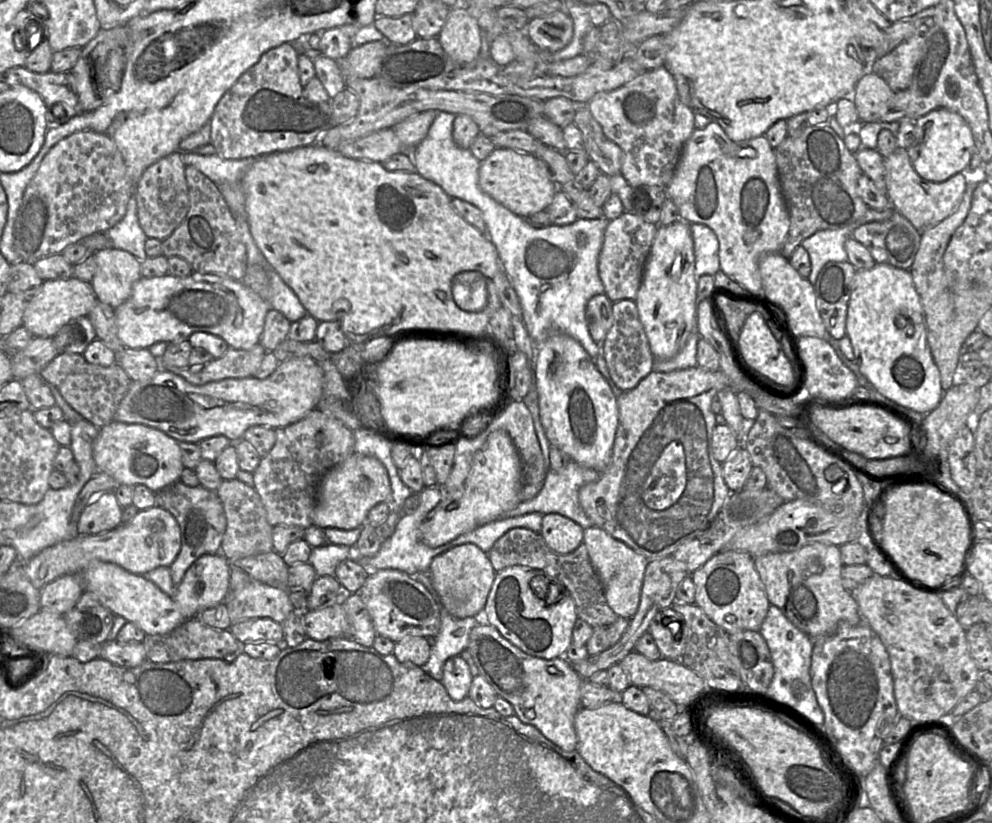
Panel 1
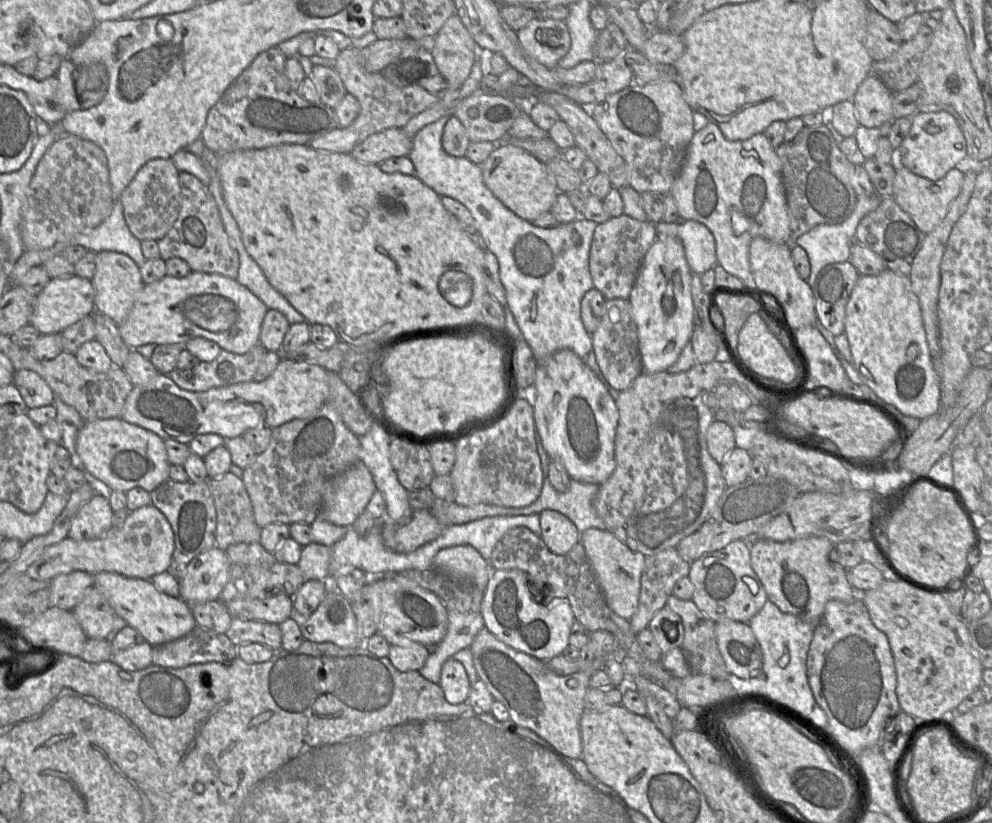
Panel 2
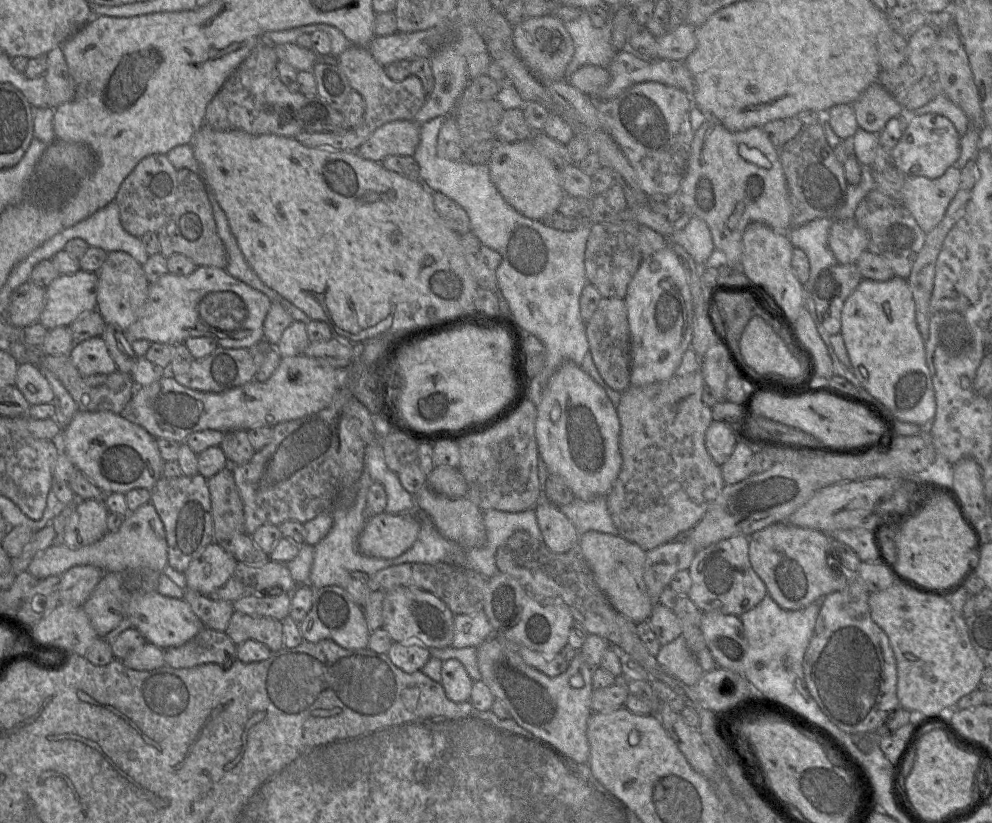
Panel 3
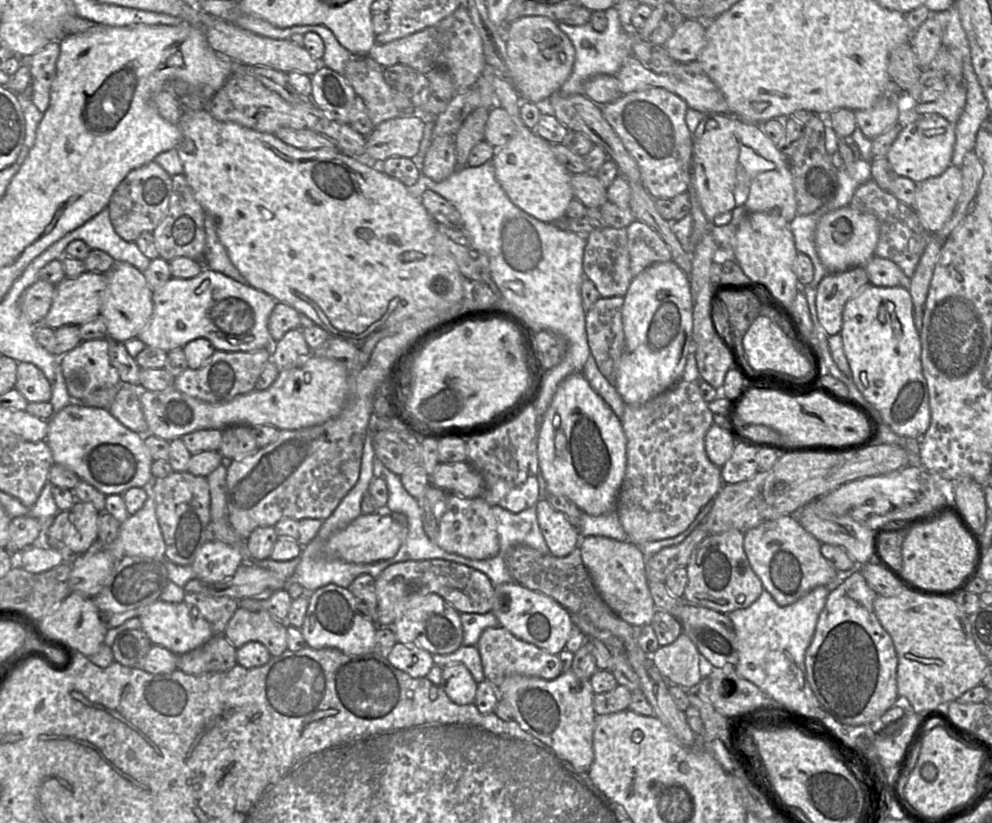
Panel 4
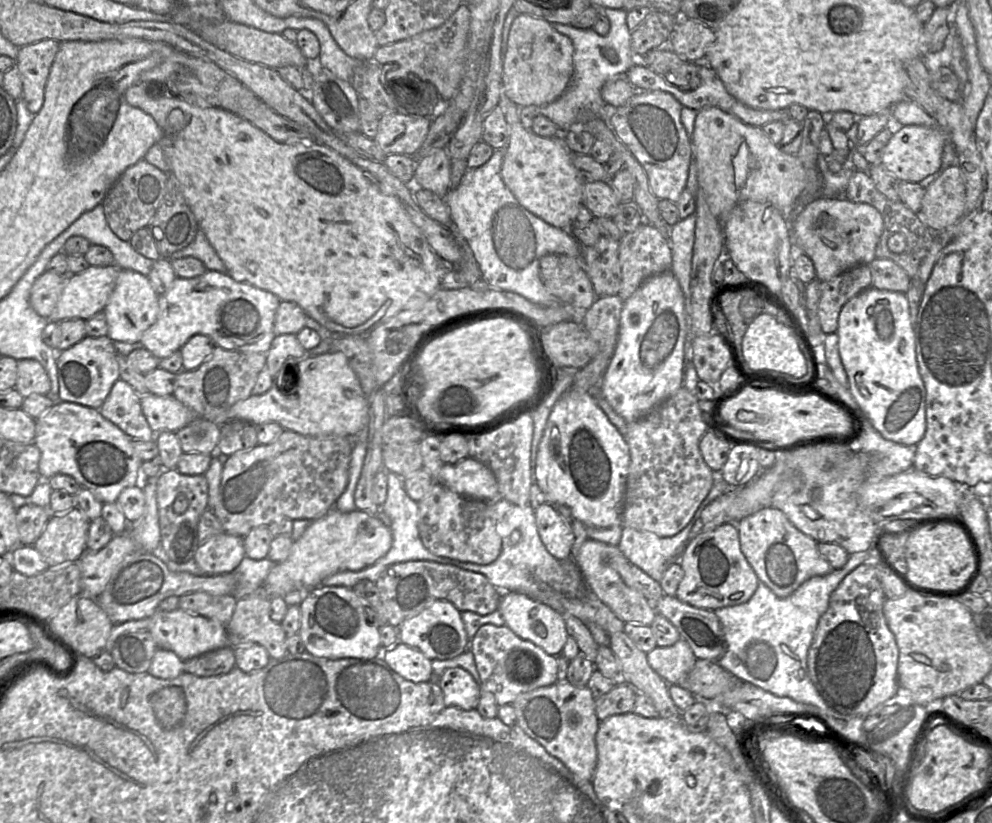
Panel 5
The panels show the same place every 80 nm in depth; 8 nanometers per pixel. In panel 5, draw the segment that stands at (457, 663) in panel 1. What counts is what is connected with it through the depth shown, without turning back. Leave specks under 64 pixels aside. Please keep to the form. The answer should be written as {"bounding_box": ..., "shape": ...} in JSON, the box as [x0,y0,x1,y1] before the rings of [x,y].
{"bounding_box":[440,667,480,710],"shape":[[[450,667],[440,675],[440,686],[446,704],[463,710],[476,709],[480,685],[472,675],[462,667]]]}

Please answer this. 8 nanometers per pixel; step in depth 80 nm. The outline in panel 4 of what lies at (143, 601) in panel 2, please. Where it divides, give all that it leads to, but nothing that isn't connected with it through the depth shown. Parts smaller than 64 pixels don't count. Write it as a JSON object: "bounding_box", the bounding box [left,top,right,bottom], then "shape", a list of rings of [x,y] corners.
{"bounding_box":[139,599,215,655],"shape":[[[158,599],[146,607],[139,618],[141,629],[148,635],[153,645],[165,647],[177,655],[195,649],[215,634],[210,623],[184,601],[176,603]]]}

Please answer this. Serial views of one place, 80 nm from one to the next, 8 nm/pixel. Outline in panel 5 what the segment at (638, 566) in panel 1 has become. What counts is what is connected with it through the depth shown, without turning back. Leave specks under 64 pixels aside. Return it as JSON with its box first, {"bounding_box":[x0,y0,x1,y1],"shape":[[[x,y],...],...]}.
{"bounding_box":[574,538,657,626],"shape":[[[588,538],[581,546],[574,560],[579,566],[586,585],[612,612],[624,623],[636,623],[651,626],[657,612],[651,603],[638,590],[624,583],[619,574],[608,565],[608,557],[612,553],[622,553],[617,546]]]}

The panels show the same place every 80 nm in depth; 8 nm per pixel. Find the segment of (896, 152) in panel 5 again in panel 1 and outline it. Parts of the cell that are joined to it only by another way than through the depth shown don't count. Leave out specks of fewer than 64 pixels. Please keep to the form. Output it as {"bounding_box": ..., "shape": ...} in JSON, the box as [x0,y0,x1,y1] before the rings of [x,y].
{"bounding_box":[906,108,975,183],"shape":[[[939,108],[913,123],[914,142],[906,150],[913,169],[922,179],[941,183],[969,166],[975,143],[970,127],[959,114]]]}

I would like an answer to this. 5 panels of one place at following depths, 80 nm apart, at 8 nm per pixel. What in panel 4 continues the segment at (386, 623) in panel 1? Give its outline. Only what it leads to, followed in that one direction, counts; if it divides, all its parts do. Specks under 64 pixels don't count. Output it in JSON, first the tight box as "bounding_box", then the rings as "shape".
{"bounding_box":[391,593,463,655],"shape":[[[431,593],[414,597],[406,602],[406,611],[391,627],[398,642],[418,645],[432,655],[450,654],[463,645],[463,628],[460,613],[441,596]]]}

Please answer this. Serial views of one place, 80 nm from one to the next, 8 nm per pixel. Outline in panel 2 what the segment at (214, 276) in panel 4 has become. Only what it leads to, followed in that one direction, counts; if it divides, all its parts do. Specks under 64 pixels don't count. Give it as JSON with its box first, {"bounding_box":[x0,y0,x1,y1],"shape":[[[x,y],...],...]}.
{"bounding_box":[119,271,267,354],"shape":[[[194,271],[184,278],[167,274],[144,285],[119,330],[132,349],[150,343],[184,346],[190,339],[202,337],[214,341],[222,350],[244,354],[259,343],[267,311],[262,300],[235,279]]]}

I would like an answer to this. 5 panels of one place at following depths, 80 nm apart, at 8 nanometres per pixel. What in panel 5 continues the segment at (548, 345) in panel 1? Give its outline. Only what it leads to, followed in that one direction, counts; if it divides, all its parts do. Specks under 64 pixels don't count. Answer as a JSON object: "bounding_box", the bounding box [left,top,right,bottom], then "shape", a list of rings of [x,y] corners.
{"bounding_box":[534,389,630,528],"shape":[[[569,389],[566,391],[553,406],[548,418],[543,436],[538,444],[536,456],[536,466],[534,468],[534,482],[537,483],[544,494],[545,502],[554,505],[565,505],[569,507],[573,515],[580,520],[586,527],[608,528],[622,523],[622,508],[626,488],[626,480],[630,466],[630,451],[625,438],[619,433],[617,428],[609,421],[607,415],[599,407],[595,397],[590,392],[577,392]]]}

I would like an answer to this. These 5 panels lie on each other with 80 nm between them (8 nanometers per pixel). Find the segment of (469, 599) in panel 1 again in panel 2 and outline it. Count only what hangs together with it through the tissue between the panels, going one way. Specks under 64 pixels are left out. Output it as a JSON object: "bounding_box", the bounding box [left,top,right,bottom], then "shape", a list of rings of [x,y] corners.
{"bounding_box":[433,545,493,591],"shape":[[[470,545],[440,550],[434,557],[433,568],[450,577],[470,582],[483,591],[493,570],[490,562]]]}

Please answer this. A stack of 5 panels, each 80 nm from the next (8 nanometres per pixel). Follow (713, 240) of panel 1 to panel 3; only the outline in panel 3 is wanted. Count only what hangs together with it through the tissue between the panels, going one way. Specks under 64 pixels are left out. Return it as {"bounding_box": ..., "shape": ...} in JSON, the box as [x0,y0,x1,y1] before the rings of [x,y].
{"bounding_box":[669,216,715,265],"shape":[[[692,216],[683,230],[674,229],[669,243],[682,246],[699,265],[705,265],[715,250],[708,225],[697,216]]]}

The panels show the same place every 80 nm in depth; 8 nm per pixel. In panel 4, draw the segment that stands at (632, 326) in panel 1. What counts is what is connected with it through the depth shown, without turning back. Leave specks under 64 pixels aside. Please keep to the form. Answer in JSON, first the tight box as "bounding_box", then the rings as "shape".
{"bounding_box":[585,296,625,385],"shape":[[[621,296],[600,297],[585,313],[590,355],[599,371],[612,385],[616,381],[625,346],[623,303],[624,298]]]}

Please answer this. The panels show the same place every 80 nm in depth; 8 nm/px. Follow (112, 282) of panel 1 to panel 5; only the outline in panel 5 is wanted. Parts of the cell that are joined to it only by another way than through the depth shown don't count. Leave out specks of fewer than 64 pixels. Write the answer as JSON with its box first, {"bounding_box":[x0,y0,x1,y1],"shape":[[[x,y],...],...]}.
{"bounding_box":[103,269,159,342],"shape":[[[121,269],[116,285],[103,309],[108,325],[107,336],[113,341],[139,342],[143,333],[152,326],[159,313],[159,295],[147,276],[130,269]]]}

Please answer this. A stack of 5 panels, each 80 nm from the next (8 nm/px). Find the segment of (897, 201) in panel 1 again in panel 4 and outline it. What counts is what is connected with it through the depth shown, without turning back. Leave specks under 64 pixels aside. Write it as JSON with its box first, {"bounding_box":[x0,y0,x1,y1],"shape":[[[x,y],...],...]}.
{"bounding_box":[913,164,962,233],"shape":[[[952,164],[941,175],[917,184],[913,209],[929,233],[936,233],[949,220],[962,187],[960,167]]]}

